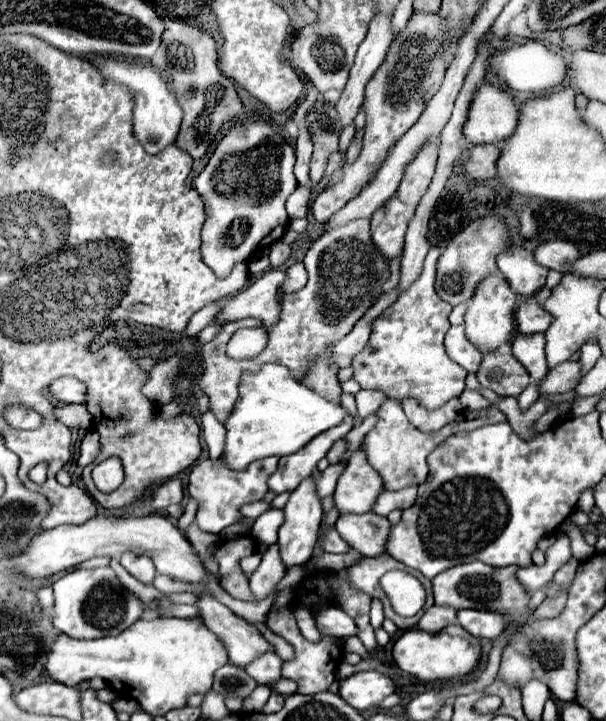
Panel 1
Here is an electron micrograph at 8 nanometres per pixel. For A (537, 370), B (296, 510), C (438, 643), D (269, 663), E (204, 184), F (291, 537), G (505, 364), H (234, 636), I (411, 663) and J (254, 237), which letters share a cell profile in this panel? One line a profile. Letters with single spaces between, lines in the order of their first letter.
A
B F
C I
D
E J
G
H

